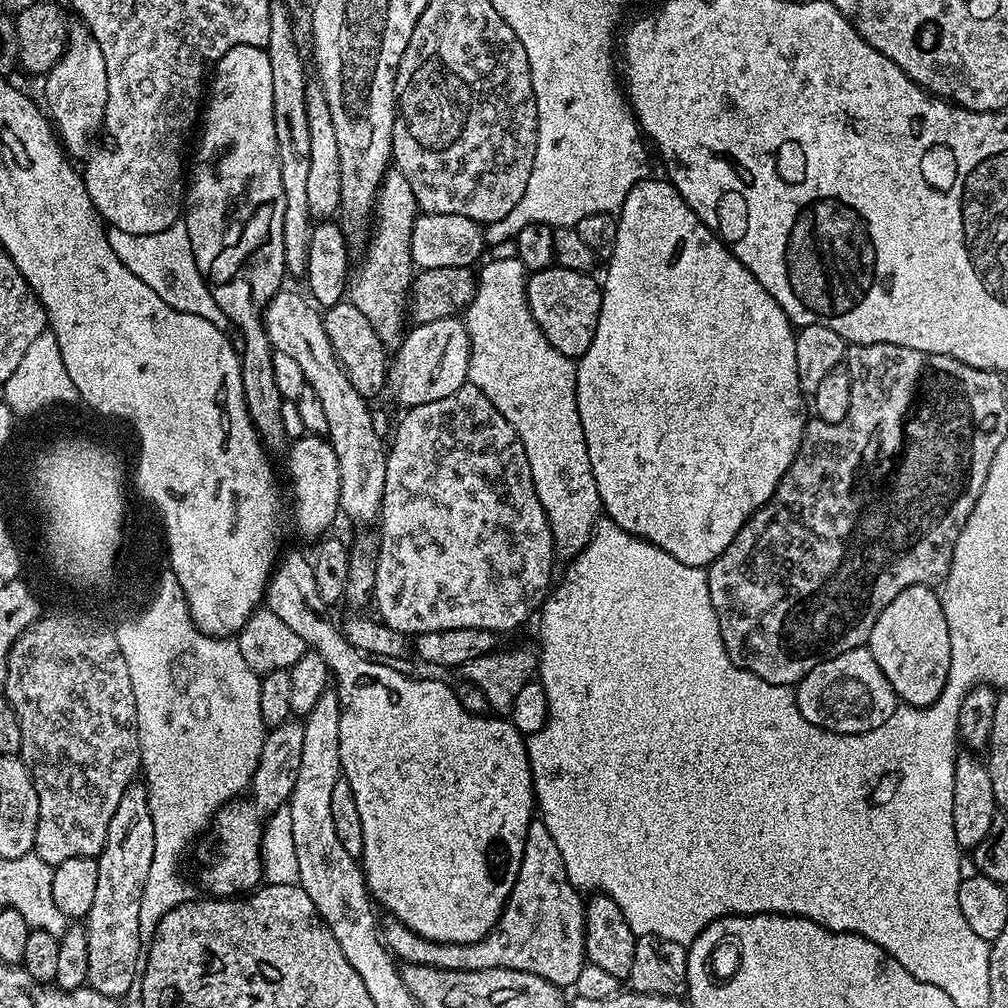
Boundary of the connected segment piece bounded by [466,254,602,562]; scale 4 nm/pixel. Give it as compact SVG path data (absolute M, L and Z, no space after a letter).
M508 254L501 260L492 260L478 272L476 293L467 309L468 337L471 342L468 363L469 383L472 383L489 398L491 404L514 428L526 450L534 478L535 493L551 524L555 557L570 562L588 544L596 521L602 512L601 496L590 468L589 452L586 450L585 435L582 434L578 418L576 398L576 365L573 357L562 354L552 346L534 322L528 309L528 277L530 273L521 260Z

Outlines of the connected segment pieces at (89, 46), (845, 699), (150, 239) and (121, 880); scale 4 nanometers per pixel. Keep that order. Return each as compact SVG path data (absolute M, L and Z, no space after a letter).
M76 22L69 27L68 48L60 61L43 77L42 83L47 115L58 131L69 157L87 157L94 141L101 135L108 97L106 58L102 54L98 37L89 25Z
M867 646L846 650L842 654L824 660L810 674L795 685L794 699L802 718L815 728L838 734L858 734L882 726L896 713L898 701L895 690L890 686L882 666L874 662Z
M182 220L176 221L164 231L152 235L126 234L125 231L109 229L108 241L114 254L118 255L118 260L136 278L141 278L142 282L168 306L174 310L180 310L186 314L195 314L200 318L206 318L208 322L217 326L218 329L226 330L229 327L229 320L226 314L219 309L214 296L210 294L201 272L194 262L193 247L190 244L189 231Z
M134 782L122 794L122 802L118 802L118 810L110 818L106 846L96 860L98 890L94 890L94 903L86 917L87 987L107 996L124 998L138 984L138 969L142 964L142 890L146 878L150 878L150 862L154 862L154 818L150 818L148 785Z

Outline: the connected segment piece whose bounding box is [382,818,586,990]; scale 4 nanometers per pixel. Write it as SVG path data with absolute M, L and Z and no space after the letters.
M533 819L526 834L526 842L522 850L522 866L518 870L518 878L514 882L514 890L508 895L508 903L504 905L498 922L483 940L473 944L435 944L433 940L422 938L412 932L400 920L385 915L382 920L382 939L397 961L404 964L421 964L434 966L442 970L486 970L487 968L505 968L506 970L522 970L530 974L538 974L546 978L546 982L555 984L561 990L573 987L582 974L586 963L584 955L584 909L585 901L580 901L581 893L568 880L566 866L562 862L562 854L558 850L554 838L550 838L550 830L546 830L543 819Z

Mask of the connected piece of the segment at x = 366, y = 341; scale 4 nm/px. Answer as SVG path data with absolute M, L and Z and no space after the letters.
M341 302L323 313L326 326L326 338L330 338L330 346L334 346L334 354L346 370L346 378L354 385L354 390L362 394L364 399L372 402L381 391L385 391L388 383L388 369L390 367L390 352L384 347L382 338L374 334L374 326L366 319L366 314L358 310L350 302Z

